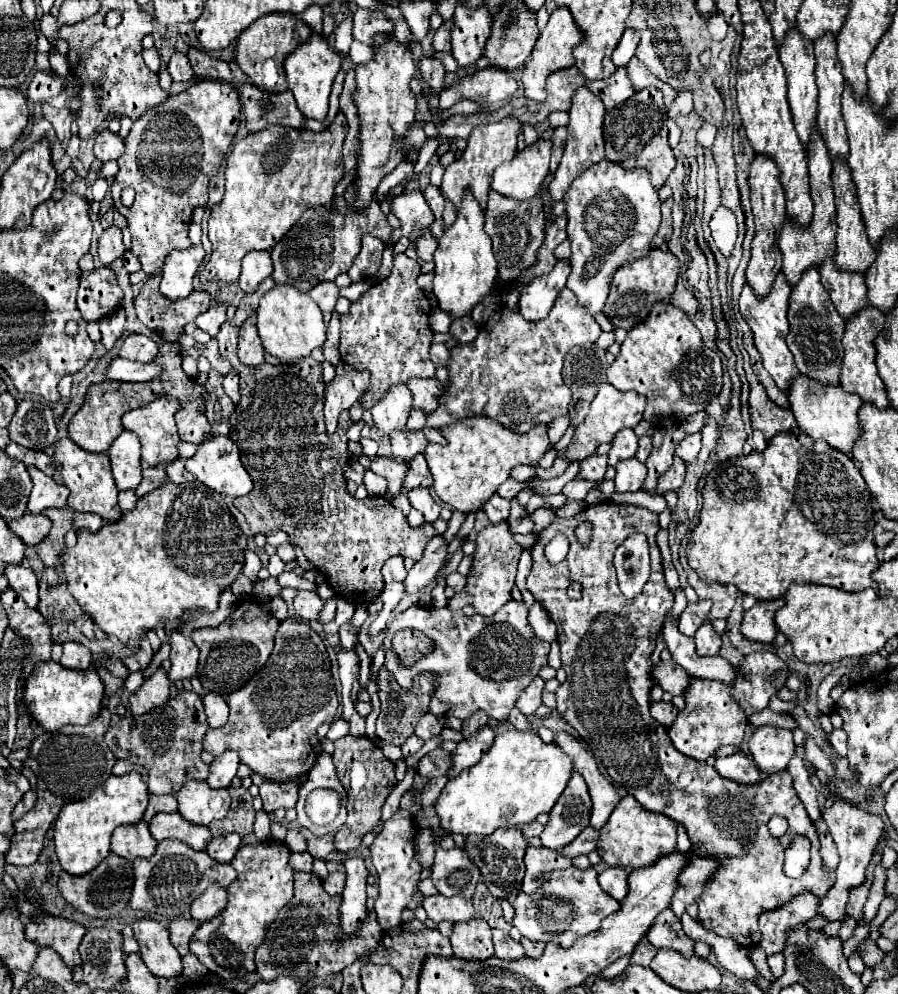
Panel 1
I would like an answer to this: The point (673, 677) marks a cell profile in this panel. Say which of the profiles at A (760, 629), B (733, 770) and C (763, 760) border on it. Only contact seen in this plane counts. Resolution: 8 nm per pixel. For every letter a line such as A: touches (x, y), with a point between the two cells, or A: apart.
A: apart
B: apart
C: apart

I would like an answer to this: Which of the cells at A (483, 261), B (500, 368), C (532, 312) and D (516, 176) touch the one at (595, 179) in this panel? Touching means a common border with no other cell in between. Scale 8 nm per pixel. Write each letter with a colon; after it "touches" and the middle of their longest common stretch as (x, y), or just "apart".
A: apart
B: touches (578, 301)
C: touches (569, 272)
D: apart

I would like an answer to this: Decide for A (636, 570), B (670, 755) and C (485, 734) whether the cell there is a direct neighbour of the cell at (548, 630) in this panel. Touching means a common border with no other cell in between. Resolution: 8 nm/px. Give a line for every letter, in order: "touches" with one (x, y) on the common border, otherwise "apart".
A: apart
B: touches (548, 616)
C: apart

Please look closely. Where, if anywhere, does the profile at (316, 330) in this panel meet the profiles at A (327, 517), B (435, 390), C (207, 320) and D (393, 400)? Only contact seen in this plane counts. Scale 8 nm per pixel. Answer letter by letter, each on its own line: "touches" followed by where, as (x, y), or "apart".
A: touches (262, 296)
B: apart
C: apart
D: apart

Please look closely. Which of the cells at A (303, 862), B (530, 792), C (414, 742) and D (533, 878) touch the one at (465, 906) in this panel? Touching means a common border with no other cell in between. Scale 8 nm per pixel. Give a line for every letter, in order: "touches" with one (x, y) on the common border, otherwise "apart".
A: apart
B: apart
C: apart
D: apart

